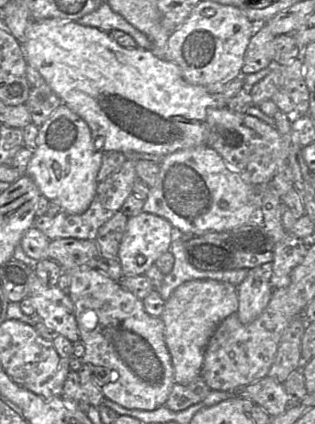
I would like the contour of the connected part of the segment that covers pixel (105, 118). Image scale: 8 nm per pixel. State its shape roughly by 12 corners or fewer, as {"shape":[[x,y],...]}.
{"shape":[[68,19],[22,43],[103,152],[206,145],[220,93]]}

